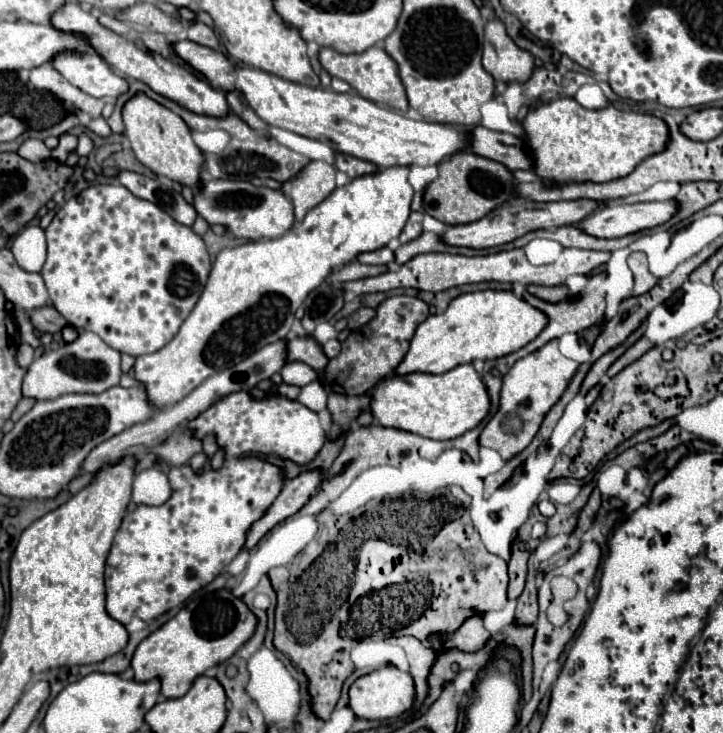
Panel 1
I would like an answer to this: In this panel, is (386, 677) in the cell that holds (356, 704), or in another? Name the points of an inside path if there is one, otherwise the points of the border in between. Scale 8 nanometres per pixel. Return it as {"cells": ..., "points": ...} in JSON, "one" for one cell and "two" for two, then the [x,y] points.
{"cells":"one","points":[[376,697]]}

